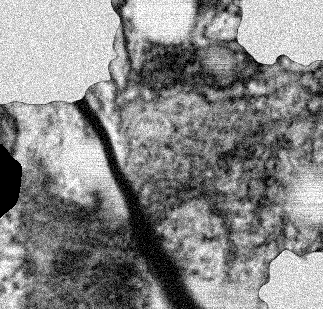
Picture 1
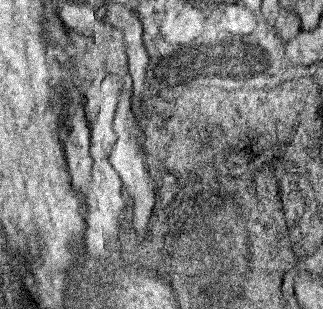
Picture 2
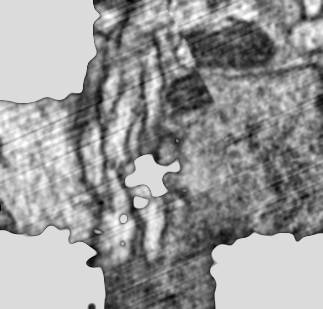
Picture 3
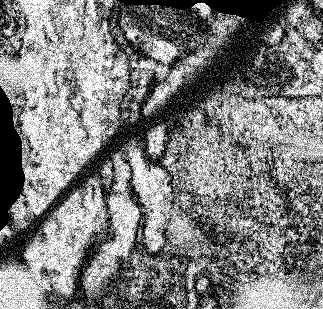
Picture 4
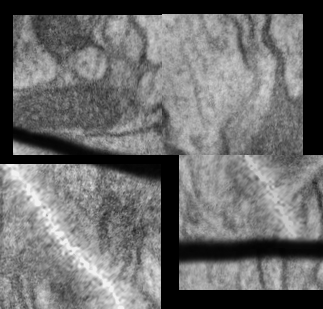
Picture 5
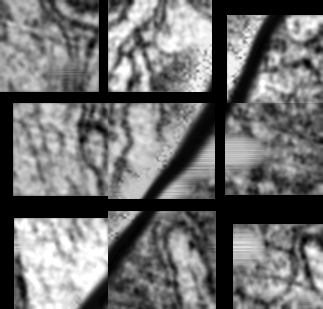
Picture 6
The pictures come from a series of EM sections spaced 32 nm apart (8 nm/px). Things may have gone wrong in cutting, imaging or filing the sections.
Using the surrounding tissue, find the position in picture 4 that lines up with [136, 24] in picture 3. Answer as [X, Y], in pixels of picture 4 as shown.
[194, 58]

